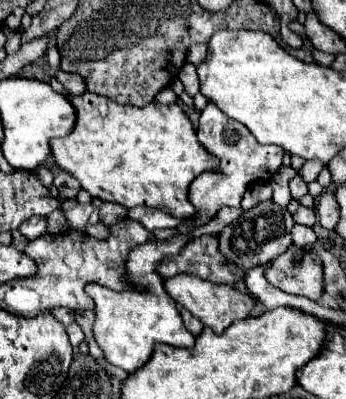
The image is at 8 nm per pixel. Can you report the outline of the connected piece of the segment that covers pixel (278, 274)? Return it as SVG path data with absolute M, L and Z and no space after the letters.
M291 244L291 248L271 260L265 278L287 294L305 296L317 302L323 294L323 268L311 252Z

